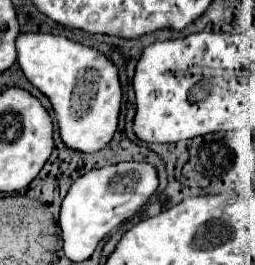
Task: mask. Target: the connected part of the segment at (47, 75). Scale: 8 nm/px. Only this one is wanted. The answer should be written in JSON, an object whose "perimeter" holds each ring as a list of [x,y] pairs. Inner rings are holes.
{"perimeter":[[[20,33],[16,49],[28,81],[50,99],[66,147],[94,153],[108,145],[116,133],[122,105],[118,67],[98,49],[52,33]]]}

